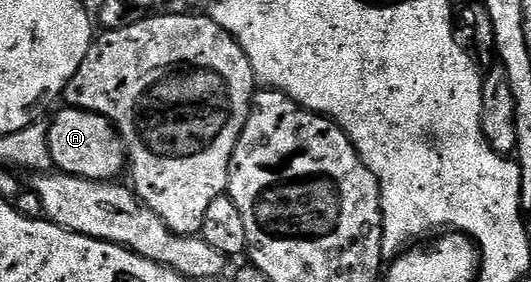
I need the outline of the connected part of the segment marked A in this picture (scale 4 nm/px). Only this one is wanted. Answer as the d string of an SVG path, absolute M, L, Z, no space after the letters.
M64 106L54 112L55 120L49 123L49 153L51 162L64 175L76 175L82 179L115 181L125 171L123 139L115 126L105 117L92 111L78 111Z

